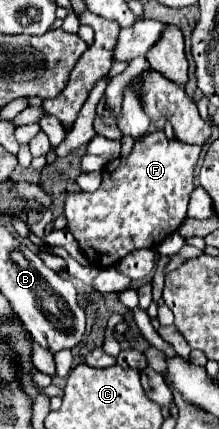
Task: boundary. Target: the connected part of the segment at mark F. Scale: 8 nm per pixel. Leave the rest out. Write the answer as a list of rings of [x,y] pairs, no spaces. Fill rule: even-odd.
[[[162,130],[150,132],[134,142],[128,156],[108,162],[102,170],[102,184],[96,192],[74,192],[64,200],[66,230],[76,238],[82,254],[92,268],[104,270],[116,266],[124,256],[140,248],[156,248],[166,236],[174,234],[186,218],[190,194],[194,190],[194,168],[200,156],[200,146],[188,146],[176,138],[166,138]]]

